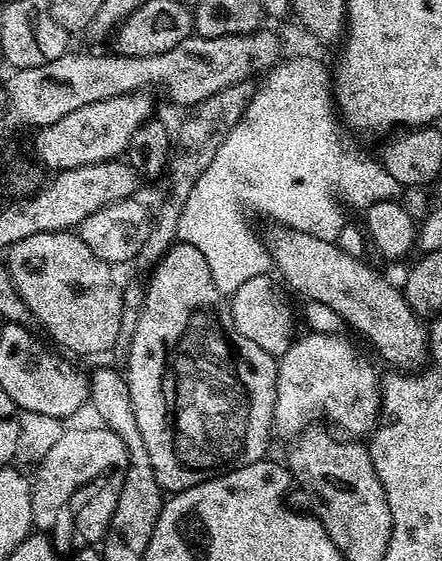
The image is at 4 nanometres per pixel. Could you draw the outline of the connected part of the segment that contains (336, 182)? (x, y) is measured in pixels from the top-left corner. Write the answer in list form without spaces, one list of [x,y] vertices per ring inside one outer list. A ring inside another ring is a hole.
[[[291,56],[270,69],[263,79],[267,80],[259,88],[257,86],[243,116],[220,144],[212,164],[197,179],[181,211],[177,239],[196,246],[196,250],[204,254],[204,262],[208,262],[208,270],[212,270],[212,282],[216,282],[223,294],[234,293],[250,278],[267,275],[272,268],[267,245],[254,233],[246,217],[246,204],[279,220],[276,221],[279,225],[318,239],[337,241],[344,223],[338,196],[343,196],[350,204],[365,206],[399,195],[400,185],[396,178],[392,178],[377,159],[368,160],[342,141],[343,129],[336,119],[332,95],[332,76],[325,66],[321,60]]]

